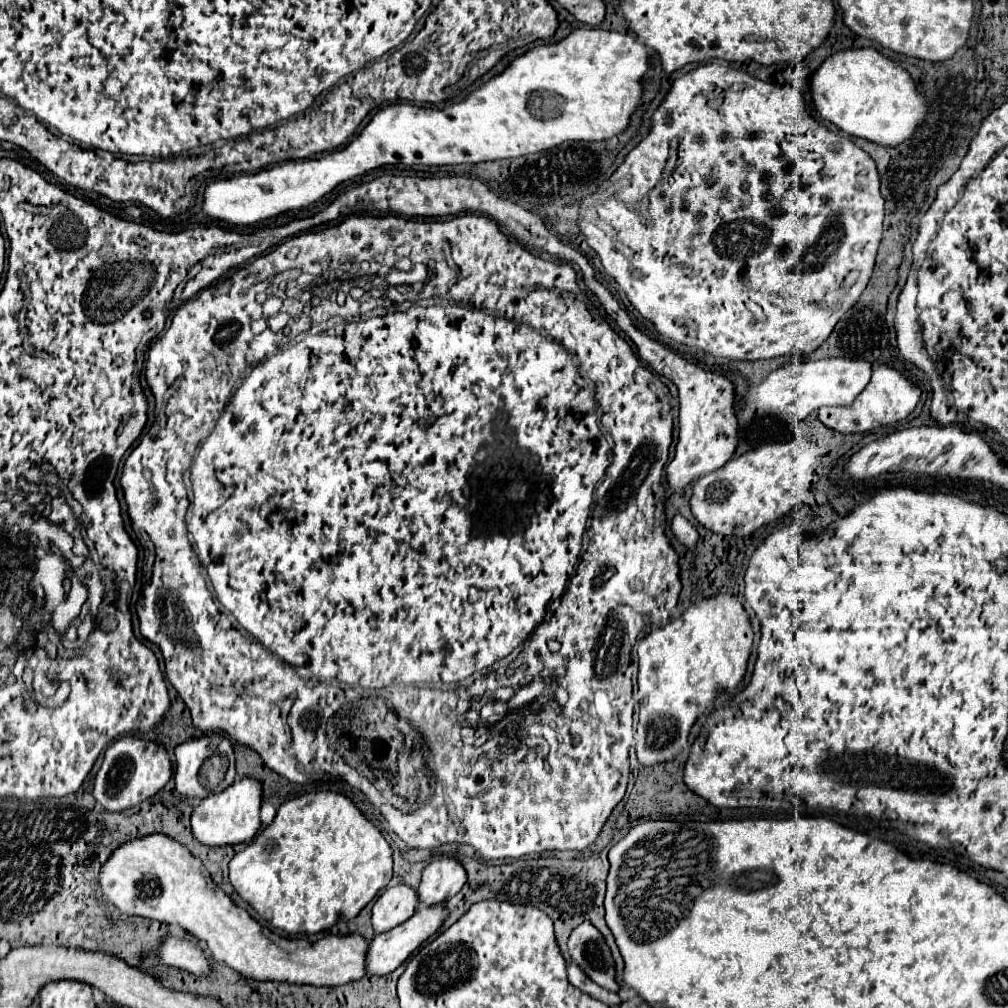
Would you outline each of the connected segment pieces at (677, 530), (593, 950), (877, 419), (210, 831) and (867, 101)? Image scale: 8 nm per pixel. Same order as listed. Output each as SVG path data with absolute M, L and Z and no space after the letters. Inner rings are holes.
M675 513L673 521L671 521L671 531L673 531L673 535L677 537L677 541L681 545L685 545L689 549L695 549L695 545L699 541L699 533L681 513Z
M583 921L573 929L567 947L571 959L583 969L583 973L591 981L609 991L617 991L611 951L605 945L603 935L589 921Z
M875 365L873 367L873 377L869 385L863 389L863 393L857 395L857 399L847 405L847 407L823 407L819 409L819 421L839 433L863 433L875 427L891 425L901 419L905 419L919 403L921 391L911 385L899 371L887 365Z
M243 777L235 781L227 791L205 797L191 813L191 831L193 837L207 847L223 847L249 843L259 827L259 807L261 807L261 783L253 777Z
M861 47L861 49L843 49L833 55L829 55L813 73L811 85L809 85L811 101L817 109L817 113L825 119L837 125L841 131L853 135L853 137L863 137L879 145L899 145L905 139L913 137L915 129L923 123L927 105L921 95L917 95L915 83L911 75L893 59L885 57L873 47Z

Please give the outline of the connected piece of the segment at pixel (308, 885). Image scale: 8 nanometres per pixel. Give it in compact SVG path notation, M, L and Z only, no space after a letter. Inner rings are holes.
M321 791L285 801L273 823L267 825L229 863L229 881L267 923L289 935L315 935L331 929L339 921L349 921L391 881L391 847L379 829L339 793Z

